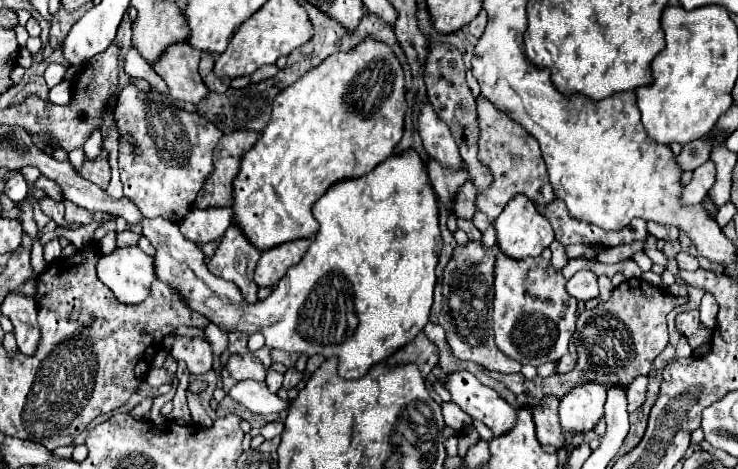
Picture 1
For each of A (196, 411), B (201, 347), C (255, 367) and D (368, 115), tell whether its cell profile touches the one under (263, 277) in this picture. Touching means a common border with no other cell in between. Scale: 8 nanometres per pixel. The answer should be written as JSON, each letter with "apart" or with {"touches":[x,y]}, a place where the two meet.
{"A":"apart","B":"apart","C":"apart","D":{"touches":[287,242]}}

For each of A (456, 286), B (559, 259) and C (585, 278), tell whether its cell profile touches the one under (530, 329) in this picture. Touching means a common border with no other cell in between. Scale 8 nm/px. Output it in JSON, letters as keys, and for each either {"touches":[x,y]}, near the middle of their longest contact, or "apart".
{"A":{"touches":[490,316]},"B":{"touches":[554,266]},"C":{"touches":[569,292]}}

